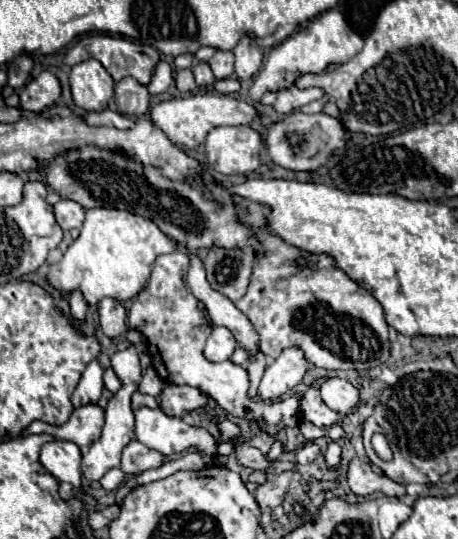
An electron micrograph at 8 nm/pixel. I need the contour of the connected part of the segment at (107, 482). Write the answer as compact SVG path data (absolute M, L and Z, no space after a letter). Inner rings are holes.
M109 469L109 471L103 475L103 479L101 479L103 489L111 489L111 491L119 489L123 483L125 483L125 473L123 473L121 469Z

